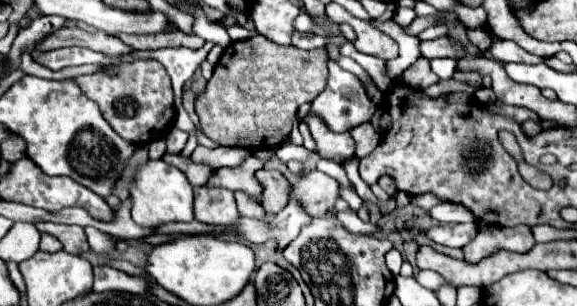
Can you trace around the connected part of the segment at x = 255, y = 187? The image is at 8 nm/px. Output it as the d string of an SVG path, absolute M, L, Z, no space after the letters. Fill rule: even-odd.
M248 154L246 160L240 166L216 170L206 186L220 186L220 188L228 188L232 192L242 190L250 196L260 198L262 196L262 186L254 176L254 172L258 170L258 164L264 164L264 160L254 156L254 154Z

